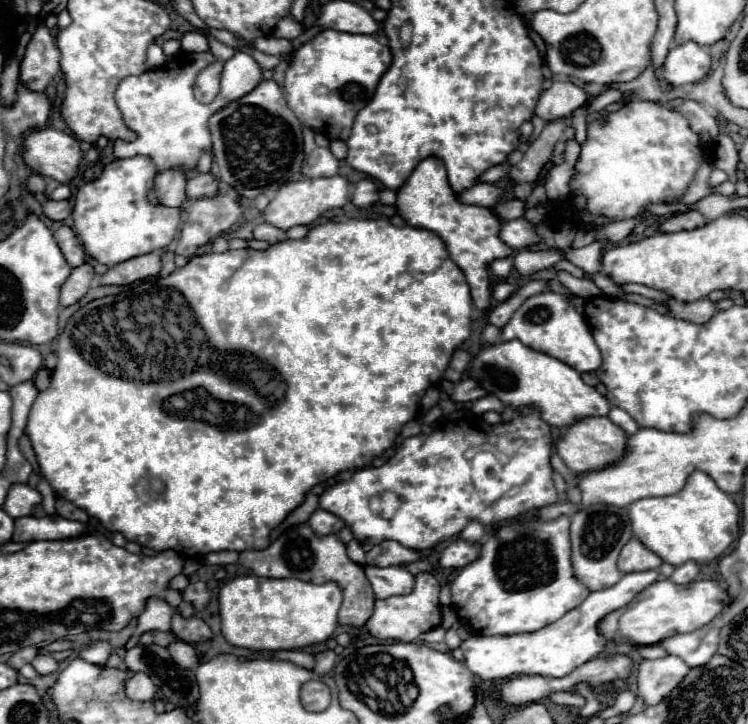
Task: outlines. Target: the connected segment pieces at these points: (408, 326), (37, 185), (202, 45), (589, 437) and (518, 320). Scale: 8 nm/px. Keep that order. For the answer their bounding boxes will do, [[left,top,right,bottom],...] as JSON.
[[25,218,473,558],[25,174,45,194],[181,32,209,52],[557,416,627,474],[501,292,601,372]]

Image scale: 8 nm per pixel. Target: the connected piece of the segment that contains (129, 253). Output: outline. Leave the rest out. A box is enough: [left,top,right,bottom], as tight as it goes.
[73,156,179,266]

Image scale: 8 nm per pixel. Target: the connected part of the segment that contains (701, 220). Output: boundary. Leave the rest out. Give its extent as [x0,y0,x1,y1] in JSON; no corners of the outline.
[657,210,707,232]

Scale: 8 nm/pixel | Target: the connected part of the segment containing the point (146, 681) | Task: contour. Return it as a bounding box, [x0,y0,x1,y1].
[127,672,155,702]

